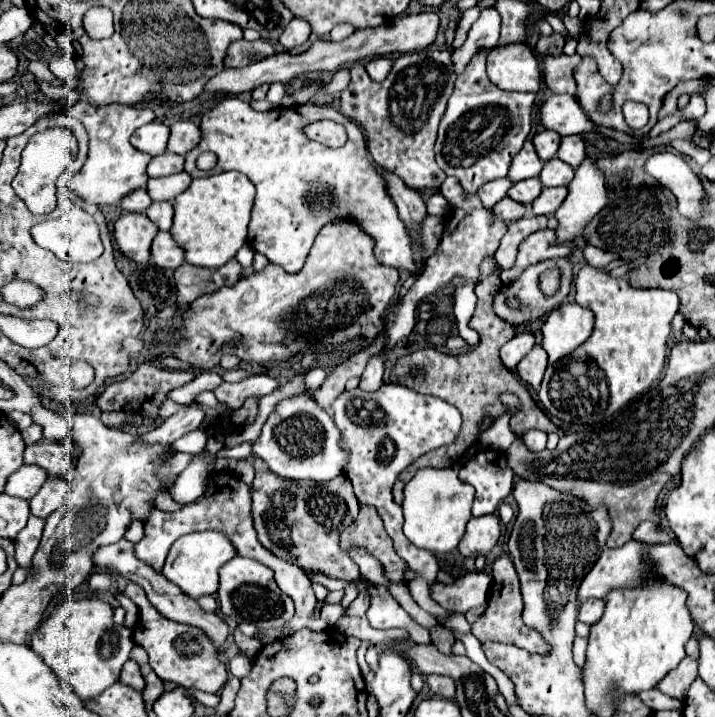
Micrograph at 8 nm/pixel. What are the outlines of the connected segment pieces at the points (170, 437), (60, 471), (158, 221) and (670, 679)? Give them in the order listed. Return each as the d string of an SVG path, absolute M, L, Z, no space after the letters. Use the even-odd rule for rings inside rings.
M188 406L186 410L180 410L176 414L172 414L168 420L164 420L158 428L146 432L142 438L146 442L164 442L164 444L172 444L174 440L178 440L182 434L200 428L204 420L204 410L198 406Z
M36 442L36 444L26 446L24 462L44 468L50 476L68 478L70 472L74 470L74 458L58 462L58 444L56 442Z
M152 202L144 212L160 230L170 230L172 226L172 204L170 202Z
M686 656L676 670L668 672L660 682L658 682L658 690L666 696L672 696L672 698L678 698L678 700L684 700L690 684L698 678L698 660L696 658L690 658Z

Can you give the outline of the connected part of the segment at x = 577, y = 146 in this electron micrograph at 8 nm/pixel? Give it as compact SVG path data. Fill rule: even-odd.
M564 136L556 154L562 162L578 168L586 158L586 142L582 136Z

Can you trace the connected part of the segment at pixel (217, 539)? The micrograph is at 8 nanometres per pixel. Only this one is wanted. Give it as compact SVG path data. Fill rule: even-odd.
M206 530L206 532L194 532L188 536L180 536L176 544L172 544L170 554L166 558L166 564L162 568L162 574L180 586L180 590L192 598L200 598L202 594L214 594L218 590L218 570L222 564L232 560L236 556L234 544L224 536L222 532L216 530Z

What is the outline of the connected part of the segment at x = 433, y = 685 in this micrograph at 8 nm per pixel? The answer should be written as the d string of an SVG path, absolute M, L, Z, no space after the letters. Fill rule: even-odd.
M430 674L428 676L428 688L436 694L436 696L444 696L444 698L450 698L454 700L454 680L448 678L448 676L436 676L436 674Z

